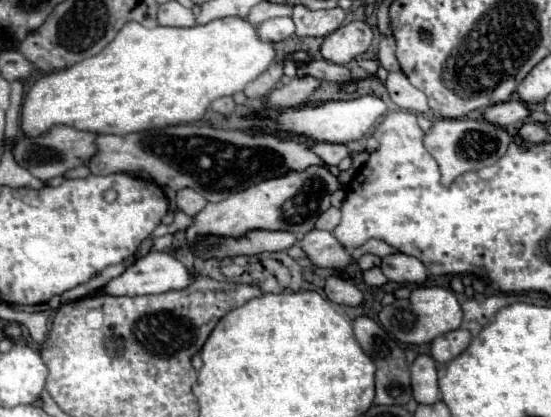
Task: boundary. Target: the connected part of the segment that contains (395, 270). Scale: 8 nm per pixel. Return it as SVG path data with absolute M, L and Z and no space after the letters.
M389 254L381 260L381 270L383 274L397 282L397 284L403 284L403 282L425 282L427 280L427 270L425 266L413 258L413 256L407 256L407 254Z

